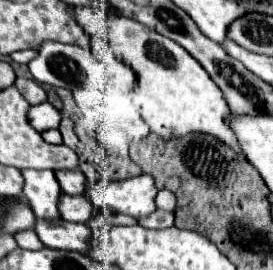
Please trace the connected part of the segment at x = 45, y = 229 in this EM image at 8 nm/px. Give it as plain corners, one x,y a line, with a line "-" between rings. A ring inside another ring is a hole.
36,219
34,231
38,239
52,249
86,253
92,247
92,231
84,223
70,223
64,219

